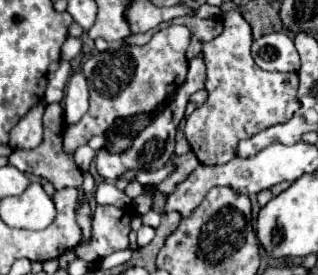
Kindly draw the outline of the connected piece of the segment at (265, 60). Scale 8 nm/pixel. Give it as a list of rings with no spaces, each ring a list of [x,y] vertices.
[[[268,33],[252,43],[254,63],[264,71],[296,71],[298,53],[286,33]]]

